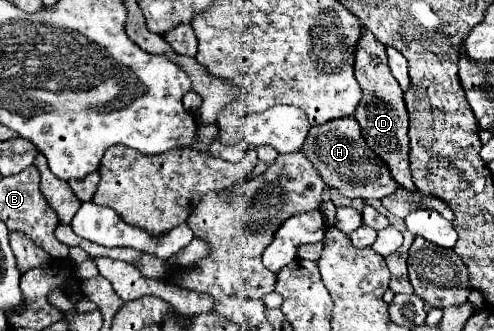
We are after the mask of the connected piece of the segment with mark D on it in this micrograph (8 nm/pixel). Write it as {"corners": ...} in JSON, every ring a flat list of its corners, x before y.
{"corners":[[363,29,361,39,355,47,355,79,363,89,363,97,357,105,355,119,361,125,361,131,369,143,369,147,389,165,393,179,405,189,415,189,409,169,409,137,407,137,407,109,403,101,403,91,399,83,393,79,387,65,385,45,379,43,371,31]]}

